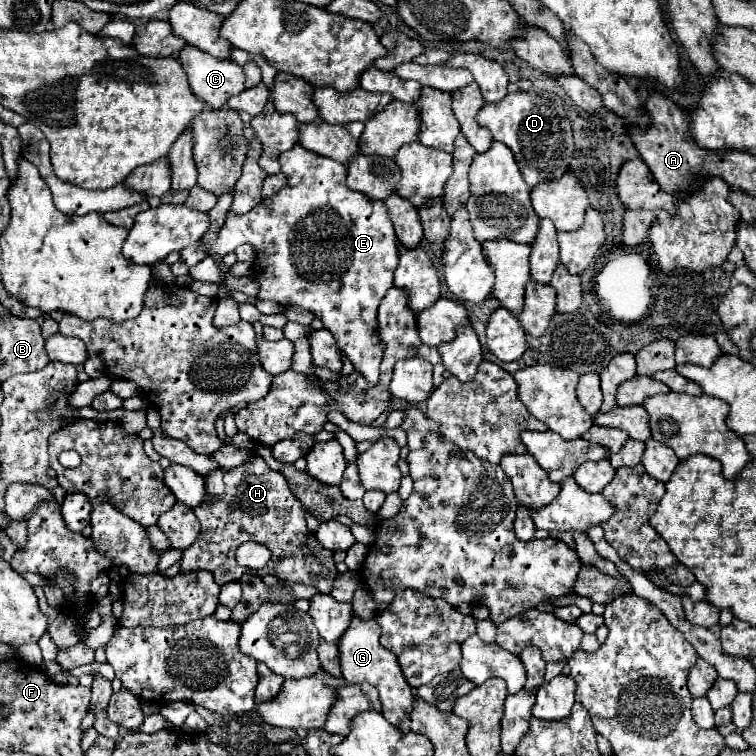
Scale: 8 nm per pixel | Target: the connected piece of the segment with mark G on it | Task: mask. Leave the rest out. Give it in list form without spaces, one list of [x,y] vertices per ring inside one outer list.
[[[352,617],[350,627],[344,631],[340,637],[338,651],[340,651],[340,667],[342,667],[342,677],[348,683],[360,683],[368,681],[372,683],[378,693],[380,693],[380,703],[382,703],[382,715],[386,721],[392,725],[398,725],[408,713],[412,711],[412,701],[414,701],[414,691],[410,685],[406,685],[402,669],[398,665],[398,659],[394,657],[392,651],[380,645],[380,625],[370,619],[370,621],[360,621],[358,617]]]

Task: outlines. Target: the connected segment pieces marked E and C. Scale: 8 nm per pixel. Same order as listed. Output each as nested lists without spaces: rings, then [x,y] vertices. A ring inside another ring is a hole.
[[[298,143],[278,157],[286,185],[272,197],[262,199],[244,217],[226,217],[214,243],[202,241],[208,253],[226,255],[243,244],[250,243],[258,255],[254,263],[254,277],[260,283],[260,299],[272,299],[282,307],[304,307],[322,319],[326,329],[336,333],[342,353],[350,359],[354,369],[364,375],[368,385],[378,385],[378,367],[386,343],[378,339],[378,305],[386,291],[394,285],[392,275],[398,265],[398,239],[392,221],[382,201],[372,201],[364,193],[352,191],[346,185],[346,165],[302,149]]]
[[[184,45],[178,61],[182,63],[182,67],[188,75],[188,83],[192,87],[192,91],[212,109],[222,109],[226,105],[228,97],[244,91],[244,69],[230,59],[216,59],[216,57],[200,51],[194,45]]]

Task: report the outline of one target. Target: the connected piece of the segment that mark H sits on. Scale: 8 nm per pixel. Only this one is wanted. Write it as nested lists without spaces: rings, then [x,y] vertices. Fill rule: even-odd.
[[[260,455],[234,469],[216,469],[208,473],[206,499],[194,507],[194,513],[200,521],[200,537],[184,549],[180,559],[182,571],[206,569],[214,573],[218,585],[240,581],[244,573],[256,573],[258,577],[270,573],[290,585],[312,585],[320,589],[320,593],[332,591],[332,581],[338,575],[332,553],[306,529],[304,505],[292,495],[286,477],[280,471],[270,469]],[[244,541],[266,545],[272,551],[272,559],[258,571],[240,567],[234,553]]]

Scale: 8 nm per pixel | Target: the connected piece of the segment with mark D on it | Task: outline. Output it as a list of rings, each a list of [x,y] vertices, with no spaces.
[[[562,87],[556,93],[508,93],[500,103],[486,103],[476,119],[496,141],[512,149],[524,181],[530,187],[542,179],[558,179],[562,169],[570,171],[584,185],[590,205],[598,211],[610,209],[610,189],[616,185],[616,175],[624,161],[634,159],[634,145],[626,135],[624,121],[604,107],[600,113],[588,113],[570,105]]]

